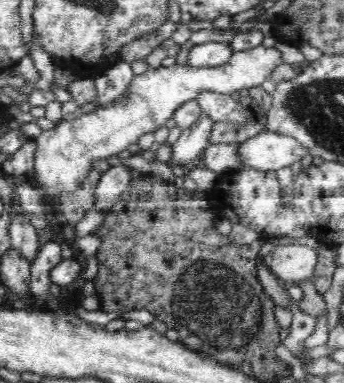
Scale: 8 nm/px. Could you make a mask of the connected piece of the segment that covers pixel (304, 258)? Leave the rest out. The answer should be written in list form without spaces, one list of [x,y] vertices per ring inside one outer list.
[[[298,244],[277,245],[263,261],[271,267],[281,282],[296,283],[311,278],[320,249]]]

